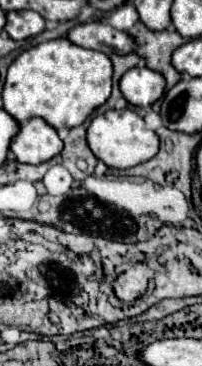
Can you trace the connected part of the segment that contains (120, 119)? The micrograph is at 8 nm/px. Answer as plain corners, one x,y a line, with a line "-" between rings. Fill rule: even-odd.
113,109
113,111
107,111
103,115
97,115
89,123
87,143
89,143
89,149
93,151
93,155
99,161
103,161
107,167
113,167
113,169
135,167
139,163
149,161
159,151
159,137
157,137
157,133
147,129
143,117
139,117
131,109
121,109
121,111

